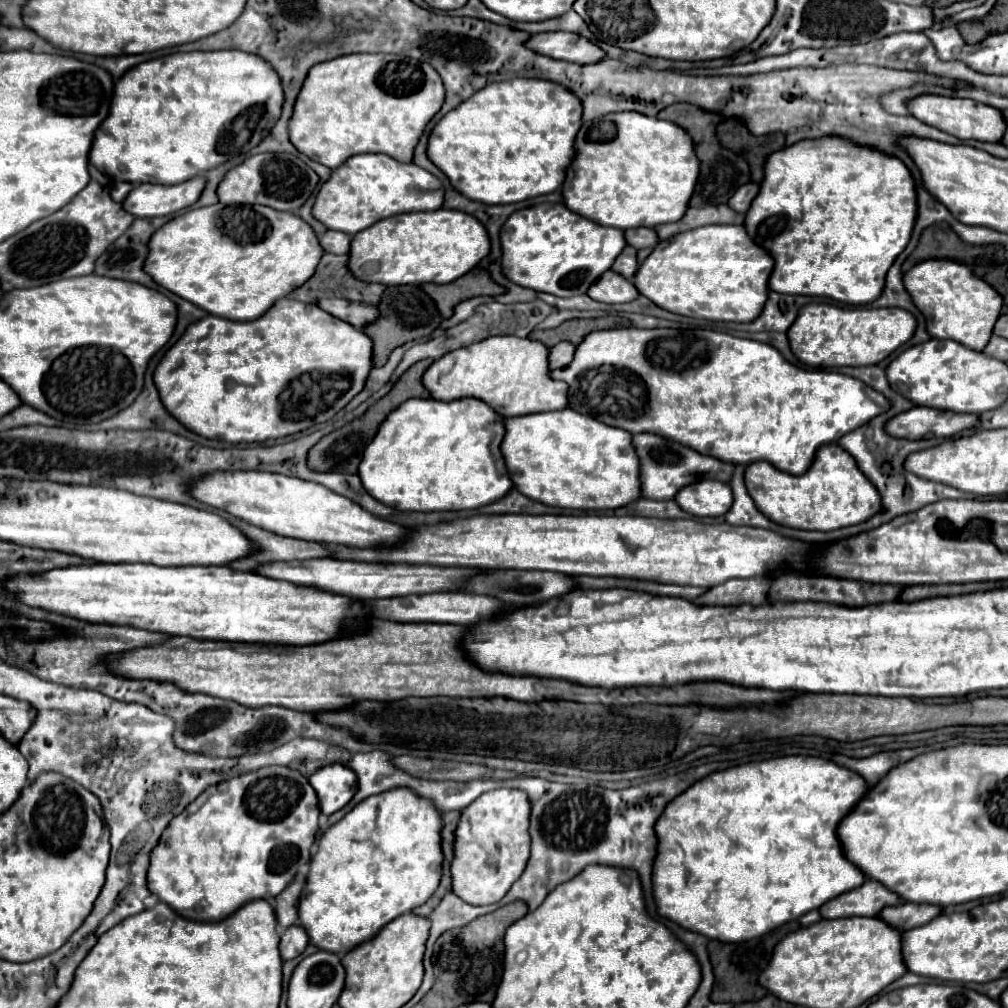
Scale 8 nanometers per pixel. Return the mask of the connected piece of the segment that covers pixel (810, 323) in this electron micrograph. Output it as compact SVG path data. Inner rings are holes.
M830 302L808 304L798 314L798 322L790 326L790 348L804 364L812 368L838 368L838 366L872 366L886 360L896 348L906 344L916 330L916 318L902 308L848 308Z

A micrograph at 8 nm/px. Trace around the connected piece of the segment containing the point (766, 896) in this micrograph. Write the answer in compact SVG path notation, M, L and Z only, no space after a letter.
M782 756L782 758L764 760L764 762L750 762L750 764L734 766L722 772L714 772L698 780L694 786L690 786L690 790L682 792L678 798L674 798L674 802L666 806L656 826L658 856L654 862L654 900L656 900L660 916L674 920L676 924L686 926L688 930L706 934L708 938L718 938L720 942L742 942L746 938L758 938L790 920L804 916L810 910L820 908L830 898L836 898L838 894L844 894L862 886L866 882L866 876L860 868L856 868L844 856L842 844L838 842L838 824L846 814L854 810L854 806L868 794L868 790L870 786L866 784L866 780L860 778L860 774L816 756Z

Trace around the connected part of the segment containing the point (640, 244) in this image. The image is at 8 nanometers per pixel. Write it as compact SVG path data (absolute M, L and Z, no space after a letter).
M630 228L630 230L626 230L626 240L630 246L640 250L640 248L656 246L660 238L654 228Z

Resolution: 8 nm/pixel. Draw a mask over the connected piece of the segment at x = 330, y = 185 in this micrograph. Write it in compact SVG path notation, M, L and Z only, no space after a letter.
M358 154L358 156L348 158L340 168L336 168L332 172L330 180L324 182L324 186L320 188L320 192L316 196L316 204L314 204L312 212L326 228L340 230L340 232L354 236L354 234L370 228L378 220L384 220L384 218L390 218L396 214L404 214L404 212L430 212L430 210L442 208L442 204L444 204L444 184L440 182L440 178L436 178L428 170L424 170L416 164L398 162L386 154Z

